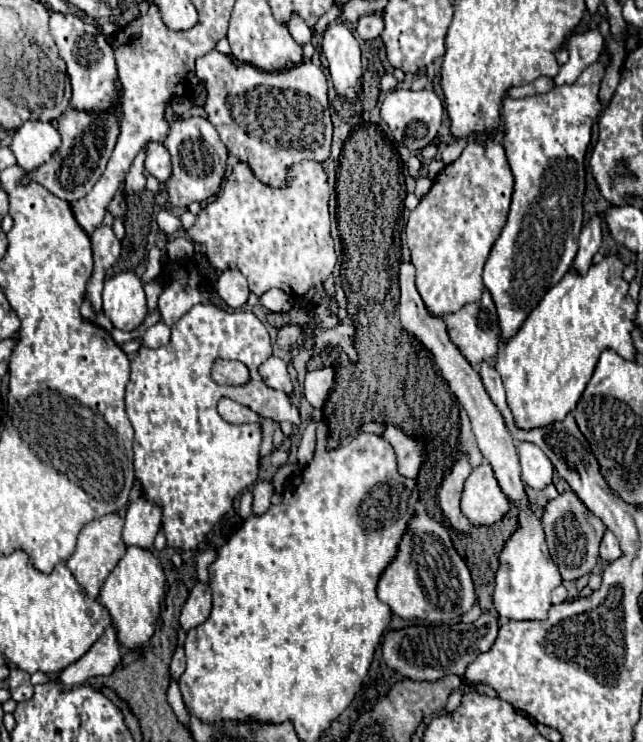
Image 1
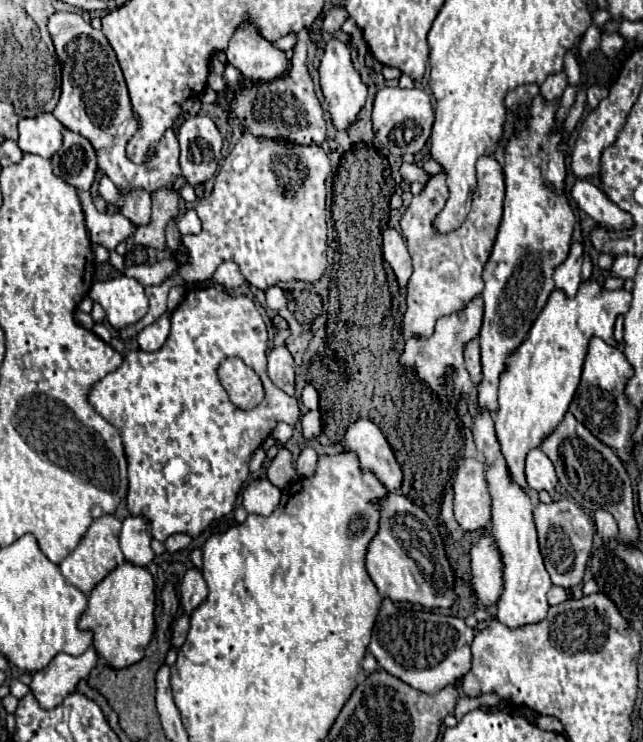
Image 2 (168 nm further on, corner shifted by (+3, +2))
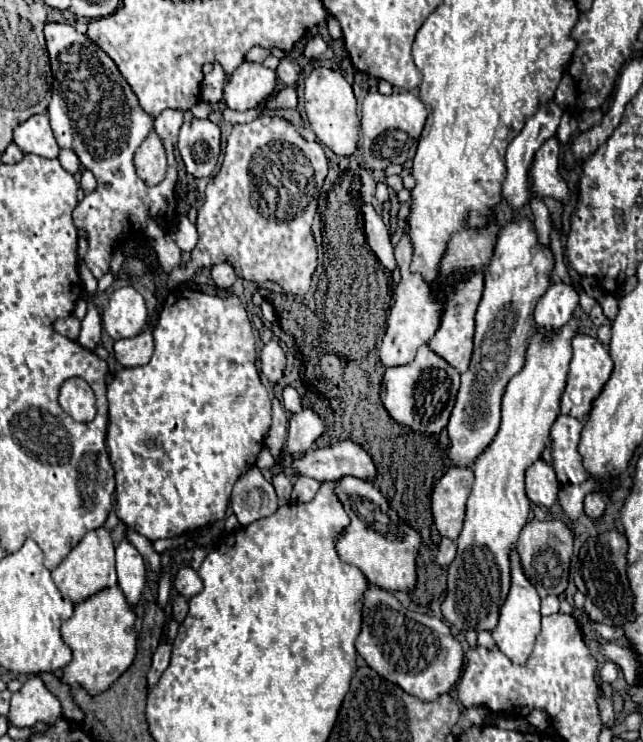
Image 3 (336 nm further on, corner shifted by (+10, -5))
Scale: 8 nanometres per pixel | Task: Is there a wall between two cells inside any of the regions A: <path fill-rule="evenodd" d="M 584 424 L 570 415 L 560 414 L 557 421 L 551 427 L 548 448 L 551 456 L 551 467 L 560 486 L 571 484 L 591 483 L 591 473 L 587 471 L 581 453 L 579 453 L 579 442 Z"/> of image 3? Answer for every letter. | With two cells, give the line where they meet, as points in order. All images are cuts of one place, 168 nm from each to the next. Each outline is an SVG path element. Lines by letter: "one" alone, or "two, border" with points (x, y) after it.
A: one

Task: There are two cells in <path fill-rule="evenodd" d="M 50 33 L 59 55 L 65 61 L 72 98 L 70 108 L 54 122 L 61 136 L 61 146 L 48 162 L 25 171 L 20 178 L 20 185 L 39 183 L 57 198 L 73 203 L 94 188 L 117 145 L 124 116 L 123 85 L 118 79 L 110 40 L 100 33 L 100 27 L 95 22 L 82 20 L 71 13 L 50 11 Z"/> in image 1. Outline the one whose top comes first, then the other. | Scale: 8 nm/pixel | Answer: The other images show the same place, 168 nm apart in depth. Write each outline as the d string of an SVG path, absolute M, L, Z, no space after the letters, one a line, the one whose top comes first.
M50 11L50 33L65 61L68 78L72 87L70 107L90 113L104 113L112 109L116 100L115 79L118 70L114 50L109 38L100 33L95 22L77 18L74 14L60 14Z
M115 79L114 83L116 100L112 109L106 110L104 113L90 113L70 107L59 116L54 124L61 136L61 146L53 153L48 162L33 170L25 171L25 175L20 178L20 185L39 183L51 194L69 203L83 198L94 188L105 172L108 160L117 145L121 120L124 116L122 109L123 85L119 79Z

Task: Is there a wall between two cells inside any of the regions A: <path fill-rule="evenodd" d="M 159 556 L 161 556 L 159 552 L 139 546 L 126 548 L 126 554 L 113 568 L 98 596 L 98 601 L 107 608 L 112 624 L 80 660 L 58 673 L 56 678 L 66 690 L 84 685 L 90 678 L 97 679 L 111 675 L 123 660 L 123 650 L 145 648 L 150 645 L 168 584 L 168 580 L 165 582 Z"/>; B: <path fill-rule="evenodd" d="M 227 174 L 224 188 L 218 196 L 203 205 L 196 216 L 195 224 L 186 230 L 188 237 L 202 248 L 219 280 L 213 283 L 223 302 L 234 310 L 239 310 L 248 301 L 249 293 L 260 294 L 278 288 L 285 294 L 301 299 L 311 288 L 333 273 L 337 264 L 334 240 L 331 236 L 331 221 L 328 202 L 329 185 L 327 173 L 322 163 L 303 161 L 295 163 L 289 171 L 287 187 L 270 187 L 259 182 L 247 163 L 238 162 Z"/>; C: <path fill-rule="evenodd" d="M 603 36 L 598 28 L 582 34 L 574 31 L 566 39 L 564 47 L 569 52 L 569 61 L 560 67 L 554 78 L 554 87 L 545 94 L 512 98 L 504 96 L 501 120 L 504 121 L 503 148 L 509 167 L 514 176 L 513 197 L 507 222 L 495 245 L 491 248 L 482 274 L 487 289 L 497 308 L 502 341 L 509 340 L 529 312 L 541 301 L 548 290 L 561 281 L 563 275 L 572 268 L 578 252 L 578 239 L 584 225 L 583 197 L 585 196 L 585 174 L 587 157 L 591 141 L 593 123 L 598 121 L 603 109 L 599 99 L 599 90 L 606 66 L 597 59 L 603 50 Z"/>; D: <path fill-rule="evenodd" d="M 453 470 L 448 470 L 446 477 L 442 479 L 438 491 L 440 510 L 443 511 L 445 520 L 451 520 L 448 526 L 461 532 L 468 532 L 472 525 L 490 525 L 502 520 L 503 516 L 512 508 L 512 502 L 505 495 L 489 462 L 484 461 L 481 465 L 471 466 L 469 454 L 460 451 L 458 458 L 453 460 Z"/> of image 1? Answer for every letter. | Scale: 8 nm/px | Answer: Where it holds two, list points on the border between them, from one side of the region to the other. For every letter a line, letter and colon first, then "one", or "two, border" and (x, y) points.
A: two, border (113, 622), (116, 627), (116, 637), (123, 649)
B: two, border (217, 272), (228, 268), (238, 269), (246, 279), (250, 291)
C: two, border (597, 61), (591, 63), (574, 81), (556, 86)
D: two, border (474, 467), (464, 482), (460, 497), (460, 509), (471, 525)

